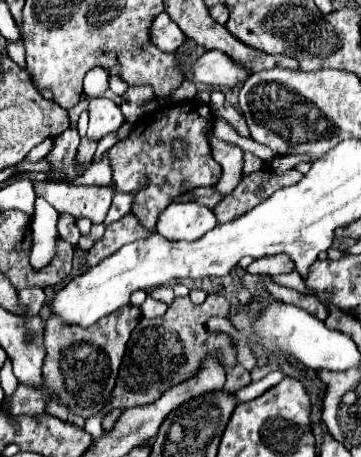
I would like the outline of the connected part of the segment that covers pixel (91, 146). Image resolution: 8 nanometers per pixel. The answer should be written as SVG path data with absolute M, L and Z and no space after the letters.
M82 137L82 141L80 141L80 149L78 149L78 157L80 157L82 161L90 161L90 157L92 157L94 151L96 151L96 145L98 145L98 143L94 143L94 141Z

